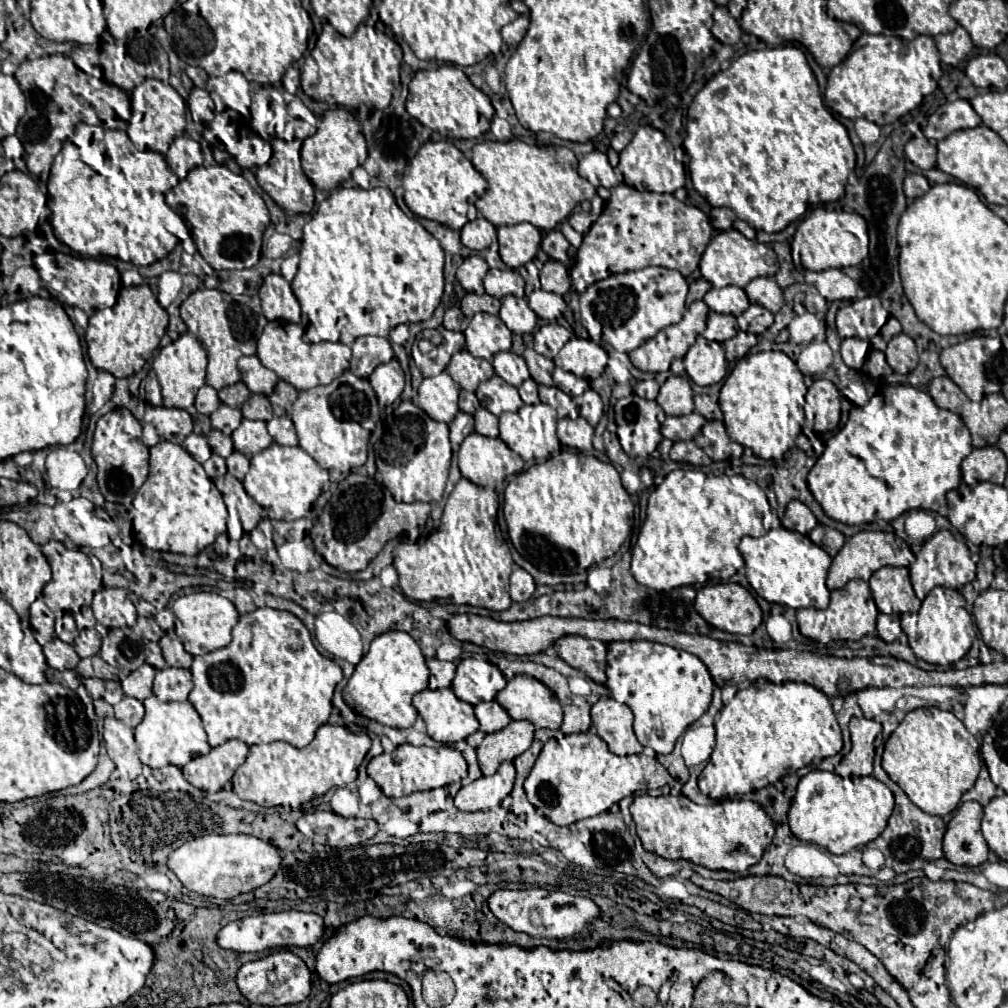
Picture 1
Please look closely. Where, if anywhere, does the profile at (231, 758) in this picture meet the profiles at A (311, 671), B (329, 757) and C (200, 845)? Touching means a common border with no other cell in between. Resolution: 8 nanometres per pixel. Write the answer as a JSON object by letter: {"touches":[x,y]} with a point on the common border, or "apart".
{"A":{"touches":[232,739]},"B":{"touches":[241,764]},"C":"apart"}

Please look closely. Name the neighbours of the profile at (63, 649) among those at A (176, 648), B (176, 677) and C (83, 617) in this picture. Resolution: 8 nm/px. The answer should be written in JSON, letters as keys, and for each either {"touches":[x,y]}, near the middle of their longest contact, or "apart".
{"A":"apart","B":"apart","C":"apart"}

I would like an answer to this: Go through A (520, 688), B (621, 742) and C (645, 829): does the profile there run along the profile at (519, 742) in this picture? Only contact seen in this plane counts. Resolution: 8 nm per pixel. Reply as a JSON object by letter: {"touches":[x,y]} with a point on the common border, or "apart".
{"A":{"touches":[527,721]},"B":"apart","C":"apart"}

